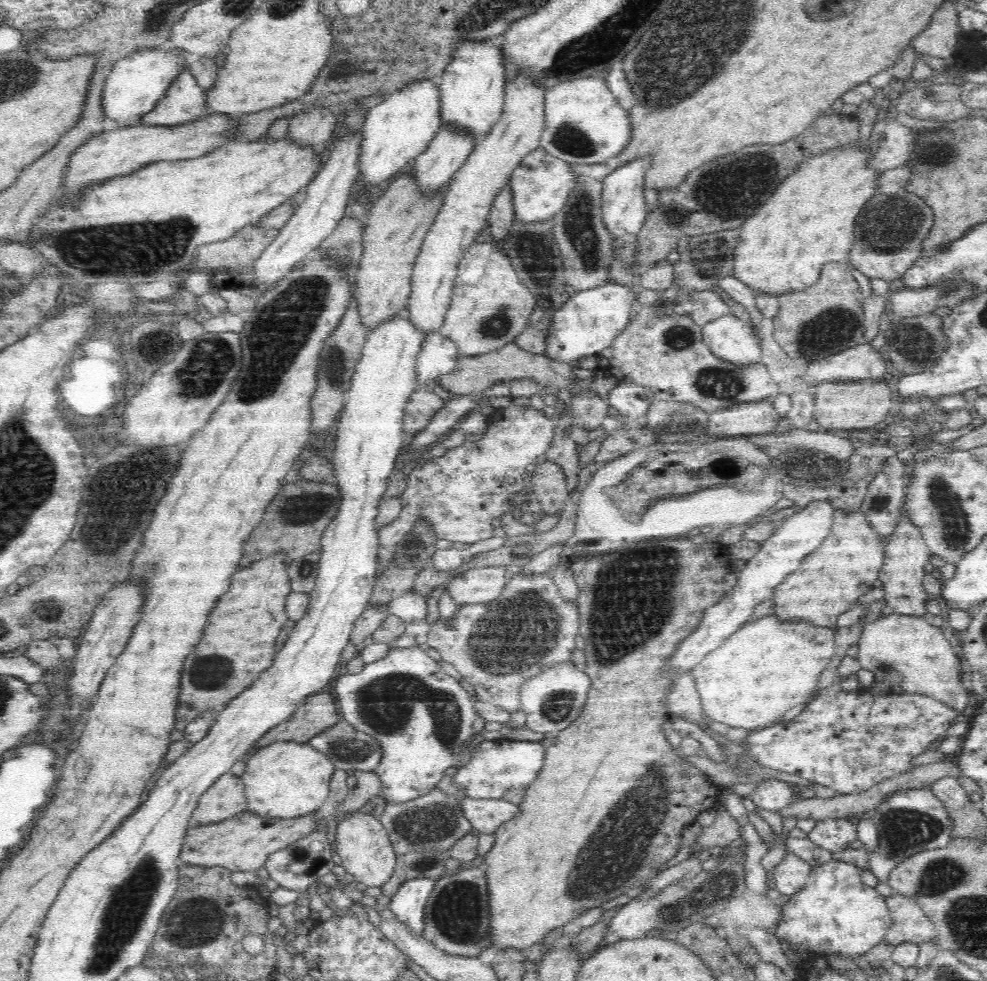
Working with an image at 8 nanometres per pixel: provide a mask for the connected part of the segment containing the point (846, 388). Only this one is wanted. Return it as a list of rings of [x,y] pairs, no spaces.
[[[889,378],[872,381],[833,383],[822,382],[814,388],[815,412],[813,419],[820,423],[823,430],[832,432],[864,430],[882,422],[892,409],[892,394],[888,387]]]

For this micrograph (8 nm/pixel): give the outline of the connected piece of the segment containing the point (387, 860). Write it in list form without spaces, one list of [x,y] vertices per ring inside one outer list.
[[[358,813],[348,819],[338,820],[338,823],[335,850],[342,860],[341,866],[356,882],[367,887],[382,888],[394,874],[397,855],[381,821],[368,814]]]

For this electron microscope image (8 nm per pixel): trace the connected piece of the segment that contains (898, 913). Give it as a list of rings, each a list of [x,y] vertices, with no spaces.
[[[894,894],[885,901],[892,917],[892,924],[885,934],[885,941],[888,944],[895,946],[910,942],[919,946],[924,942],[938,944],[934,923],[915,900]]]

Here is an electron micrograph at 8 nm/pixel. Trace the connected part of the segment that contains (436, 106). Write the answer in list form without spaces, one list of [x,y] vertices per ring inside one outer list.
[[[420,78],[396,90],[368,110],[363,137],[359,146],[359,173],[355,178],[361,190],[377,189],[382,182],[390,182],[400,170],[419,154],[442,128],[439,89],[432,81]]]

